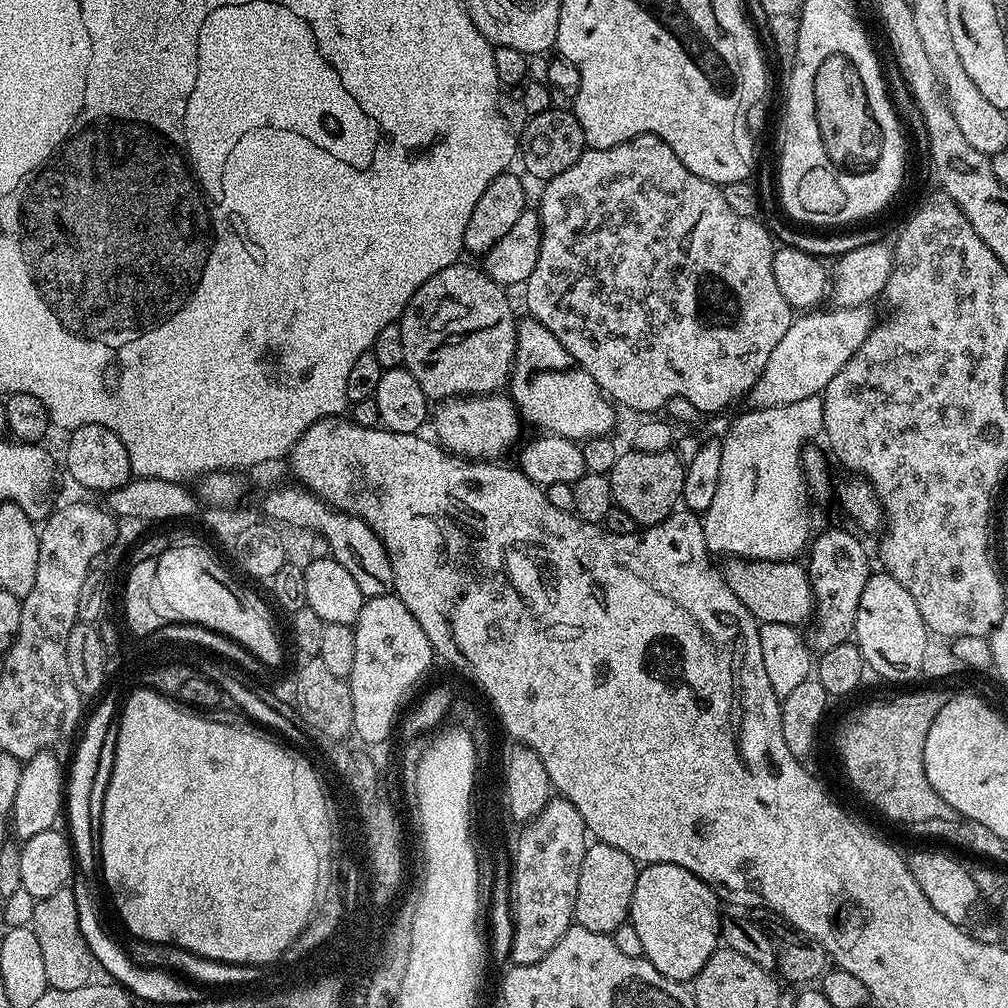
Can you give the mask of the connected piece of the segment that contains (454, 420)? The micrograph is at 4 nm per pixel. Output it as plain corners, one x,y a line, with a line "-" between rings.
507,395
457,396
443,401
437,408
440,409
434,412
435,439
453,456
477,462
496,462
504,458
512,447
517,447
522,417

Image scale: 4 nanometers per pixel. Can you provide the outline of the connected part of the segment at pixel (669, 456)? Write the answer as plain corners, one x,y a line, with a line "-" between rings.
635,450
621,451
620,457
616,459
607,475
613,505
626,510
626,514
634,517
637,525
661,524
681,503
685,467
676,450
658,454
646,454

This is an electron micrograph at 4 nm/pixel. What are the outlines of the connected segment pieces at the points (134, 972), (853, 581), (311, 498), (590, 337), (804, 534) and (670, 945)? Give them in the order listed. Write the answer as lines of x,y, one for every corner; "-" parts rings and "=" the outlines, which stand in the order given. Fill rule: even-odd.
75,877
72,882
72,889
75,894
75,902
78,909
78,920
80,924
80,930
82,936
90,950
93,957
93,961
100,967
104,968
105,972
110,974
109,976
115,983
121,987
127,989
129,995
132,995
135,999
142,999
148,1002
154,1002
156,1004
196,1004
203,1000
205,992
199,985
189,982
187,979
169,972
167,969
154,968
149,965
142,965
138,963
133,957
132,959
118,946
117,942
106,932
98,914
96,908
96,902
94,896
87,885
87,879
85,877
=
832,528
810,544
812,557
806,560
808,581
812,583
814,615
806,632
806,639
817,653
830,650
845,643
853,635
858,614
858,598
870,575
868,552
859,540
859,535
851,536
840,528
=
292,484
285,488
272,488
265,494
264,512
268,515
265,517
281,525
316,524
315,531
326,538
332,551
332,559
346,566
346,571
354,577
354,582
358,582
358,590
362,590
365,598
389,595
394,589
394,570
390,566
386,546
382,546
378,534
374,534
374,530
362,518
340,512
307,488
=
635,136
632,140
622,142
609,148
588,148
574,162
562,170
544,185
544,193
540,196
538,211
542,242
538,250
538,266
534,266
534,274
530,274
527,284
523,285
524,304
528,307
527,315
533,320
542,322
562,346
574,358
574,362
600,387
605,396
611,398
621,409
629,408
640,414
656,414
670,402
670,398
686,398
686,402
694,405
701,414
720,412
731,406
735,400
743,401
758,378
764,373
770,354
774,354
774,346
790,330
794,319
794,309
782,298
782,290
778,290
778,282
774,278
774,254
777,245
774,236
760,225
759,219
742,218
742,214
734,214
730,210
726,198
720,193
721,185
712,184
706,178
698,178
656,136
=
820,396
802,398
802,402
790,402
786,406
770,406
769,408
752,408
747,410
728,428
728,433
722,436
722,471
718,478
718,491
710,510
702,514
704,525
704,537
708,551
713,554
721,552
724,558
739,558
741,560
791,560
799,557
799,552
809,547
810,535
808,536
808,500
809,493
806,491
804,470
800,466
800,453
805,443
804,432
823,433
824,430
824,401
=
673,864
643,865
636,873
636,885
634,886
630,923
634,926
634,930
638,930
638,939
642,941
644,959
649,960
659,972
666,974
666,978
679,980
681,982
691,982
695,980
696,975
702,970
702,966
706,966
706,962
715,954
718,945
721,943
720,921
722,919
722,911
720,912
720,908
722,909
722,901
714,894
714,890
710,890
710,886
706,886
706,882
702,882
702,878
698,878
690,870
686,870
682,866
674,866

